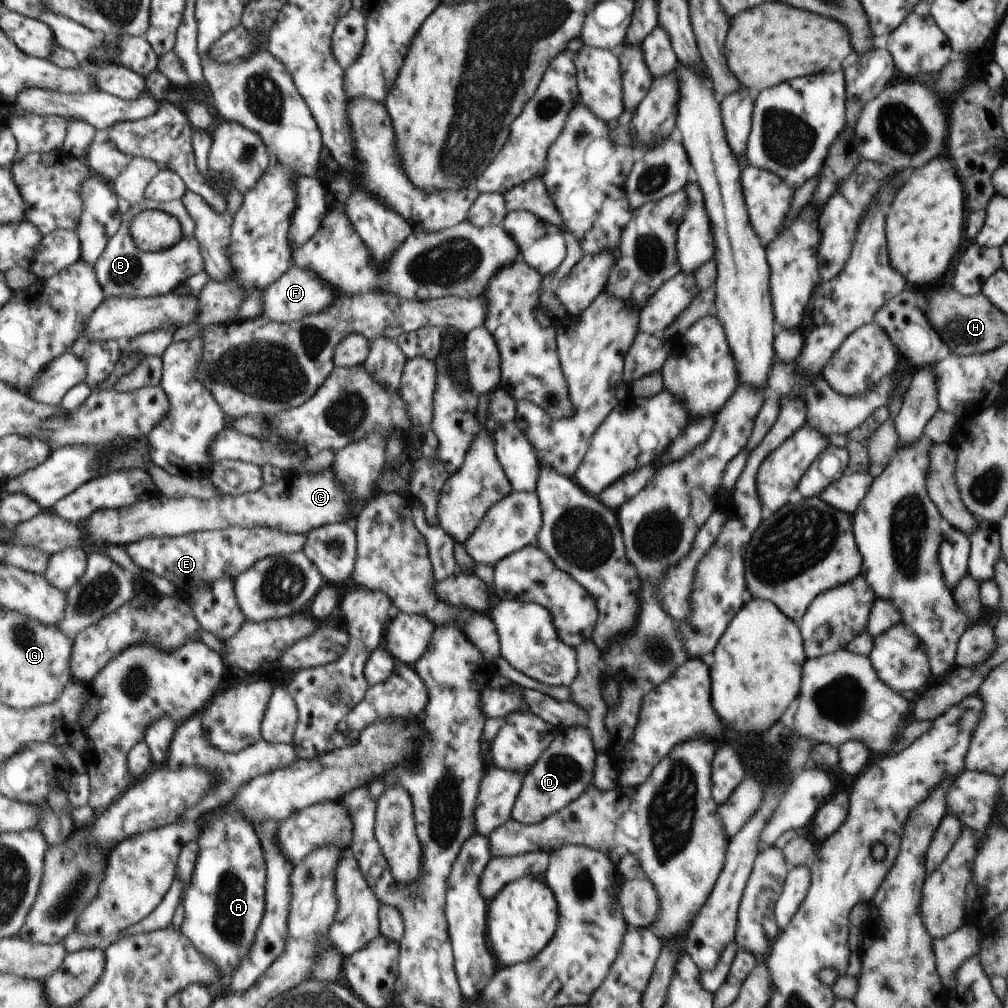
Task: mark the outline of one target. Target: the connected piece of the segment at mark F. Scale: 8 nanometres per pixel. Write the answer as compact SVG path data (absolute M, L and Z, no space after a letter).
M292 266L283 276L262 291L262 316L270 322L292 323L302 320L310 314L326 310L336 300L336 290L330 284L324 284L318 274L308 268Z

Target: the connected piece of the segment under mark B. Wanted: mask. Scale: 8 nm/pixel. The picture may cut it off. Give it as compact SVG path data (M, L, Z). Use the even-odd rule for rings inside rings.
M145 198L139 204L134 204L124 214L121 214L122 222L118 232L108 240L104 252L100 254L98 262L93 265L96 280L100 282L105 292L105 298L124 296L126 298L147 298L166 295L174 291L178 284L186 284L187 280L205 270L200 246L194 236L195 223L186 211L181 200L171 202L155 202ZM144 210L160 210L172 214L182 228L182 238L178 244L160 252L142 252L136 248L132 236L130 236L130 222L134 216Z

